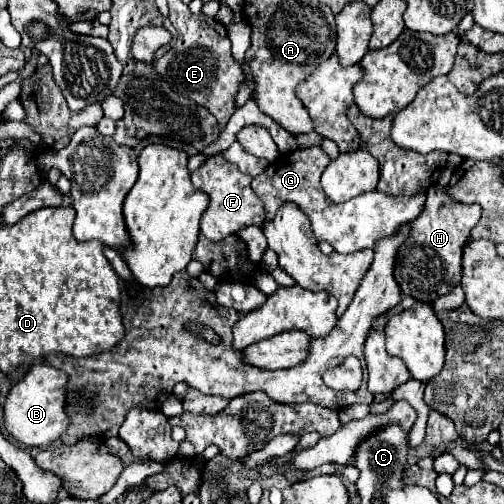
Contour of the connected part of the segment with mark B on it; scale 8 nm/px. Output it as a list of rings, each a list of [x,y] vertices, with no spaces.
[[[35,362],[27,376],[13,384],[13,388],[7,394],[5,406],[3,406],[3,416],[5,416],[5,426],[13,434],[13,438],[31,448],[31,446],[49,446],[55,440],[63,436],[63,432],[69,428],[71,420],[65,412],[67,406],[67,384],[69,378],[63,370],[57,370],[45,362]]]

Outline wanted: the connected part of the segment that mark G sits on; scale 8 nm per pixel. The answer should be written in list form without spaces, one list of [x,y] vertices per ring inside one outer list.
[[[319,146],[305,148],[305,150],[293,150],[293,152],[281,154],[275,162],[271,162],[263,170],[263,174],[253,178],[251,186],[257,192],[257,196],[263,200],[265,222],[275,217],[277,204],[295,202],[309,216],[317,240],[329,242],[335,248],[335,252],[339,252],[339,254],[353,254],[363,248],[373,248],[373,244],[379,238],[393,234],[401,224],[411,222],[413,218],[417,218],[421,214],[423,204],[425,204],[425,192],[419,192],[413,198],[395,198],[395,196],[389,196],[383,192],[381,194],[369,192],[369,194],[361,194],[355,200],[349,200],[345,204],[333,204],[325,196],[325,192],[319,184],[319,176],[315,176],[315,172],[323,172],[329,162],[331,162],[331,158]]]

